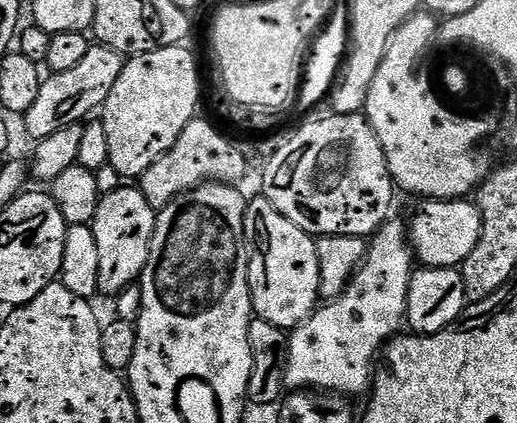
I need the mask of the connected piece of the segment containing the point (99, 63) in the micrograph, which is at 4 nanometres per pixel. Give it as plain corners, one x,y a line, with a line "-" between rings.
92,46
89,54
85,54
84,60
73,66
73,70
51,72
44,79
37,94
37,102
33,102
33,106
29,106
25,113
27,132
32,136
32,141
49,138
49,134
57,134
57,130
65,126
86,121
94,113
91,112
94,108
95,111
102,109
103,103
109,98
109,90
113,90
113,82
117,82
121,74
124,63
124,57
119,53
102,46

